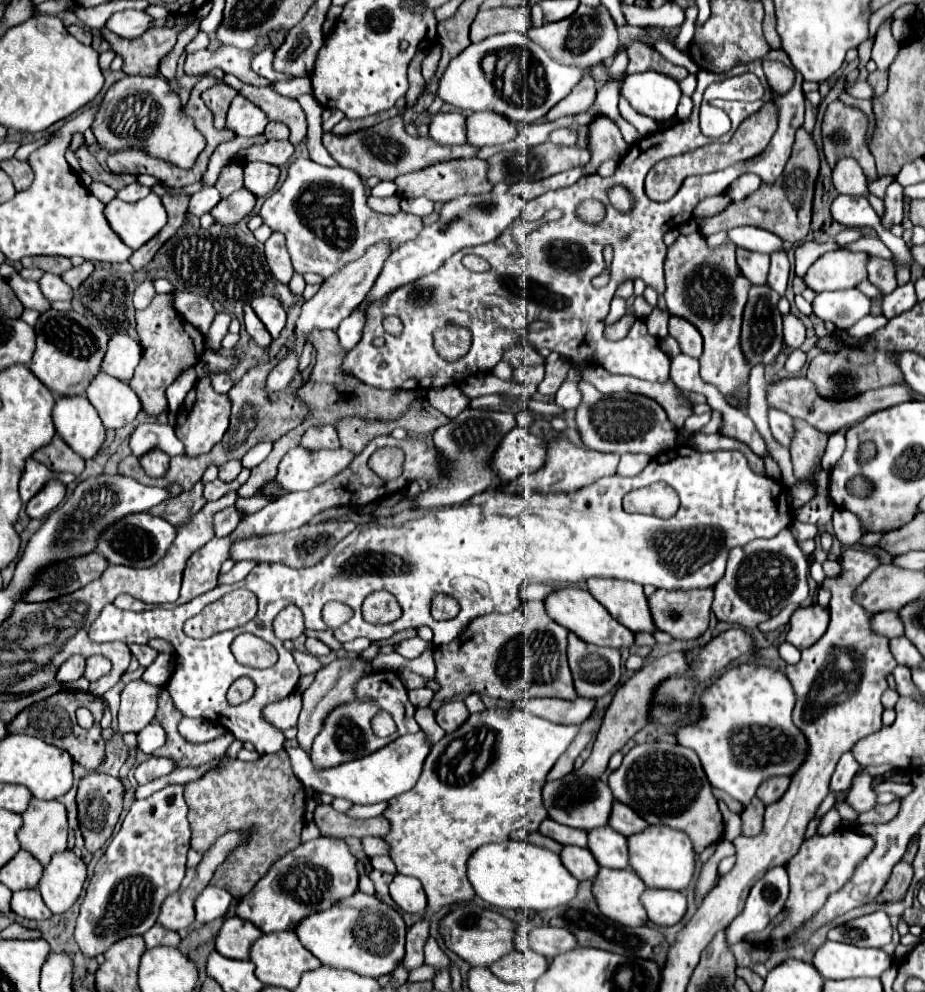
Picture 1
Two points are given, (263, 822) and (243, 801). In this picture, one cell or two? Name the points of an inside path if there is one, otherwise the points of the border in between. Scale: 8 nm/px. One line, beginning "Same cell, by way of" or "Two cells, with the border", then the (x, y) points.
Same cell, by way of (254, 811)

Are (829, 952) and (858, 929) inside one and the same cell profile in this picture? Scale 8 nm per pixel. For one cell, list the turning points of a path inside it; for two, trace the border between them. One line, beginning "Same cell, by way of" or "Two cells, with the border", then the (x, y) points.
Two cells, with the border (827, 940), (840, 943), (847, 943), (850, 945), (856, 945), (856, 947), (886, 949)

